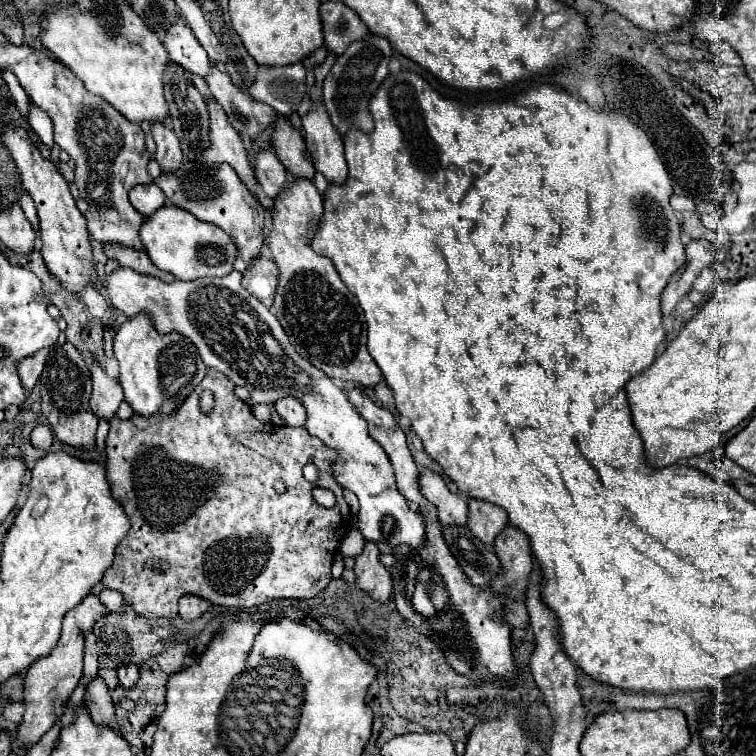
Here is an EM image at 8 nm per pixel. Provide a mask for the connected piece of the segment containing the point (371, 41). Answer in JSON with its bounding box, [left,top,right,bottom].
[323,34,391,134]

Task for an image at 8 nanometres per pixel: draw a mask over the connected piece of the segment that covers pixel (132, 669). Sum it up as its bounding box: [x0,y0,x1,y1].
[117,664,139,688]

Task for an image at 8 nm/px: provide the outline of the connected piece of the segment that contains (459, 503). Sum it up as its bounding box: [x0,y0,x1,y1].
[421,470,469,526]

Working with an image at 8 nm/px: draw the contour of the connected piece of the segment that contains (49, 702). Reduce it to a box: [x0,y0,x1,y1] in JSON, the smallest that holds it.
[19,594,111,748]

